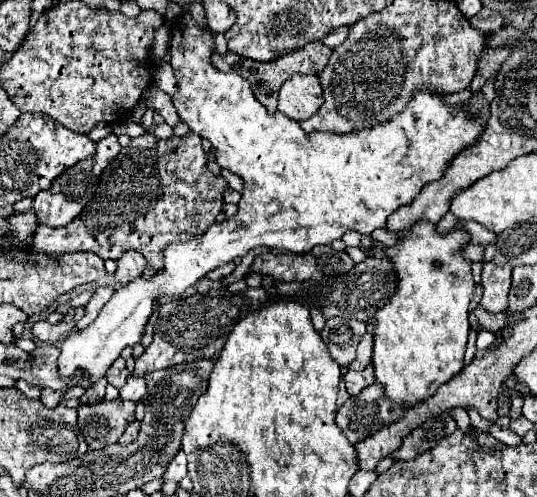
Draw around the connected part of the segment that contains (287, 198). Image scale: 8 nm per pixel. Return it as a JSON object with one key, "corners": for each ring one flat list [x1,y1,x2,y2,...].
{"corners":[[183,16,175,22,171,30,171,66,179,84,179,92,173,96,173,104,181,120,191,128,191,132,201,138,211,140,217,148,217,164,239,174,245,180,243,198,239,202,239,214,227,218,223,224,213,224,203,236,191,238,187,242,169,244,165,248,165,268,155,274,155,278,137,278,117,290,113,298,103,306,101,314,93,324,81,332,73,332,65,338,61,346,61,356,57,360,59,372,63,376,75,376,77,370,85,370,91,380,99,380,109,366,119,358,125,346,135,346,145,332,147,320,153,312,153,300,161,294,181,294,195,284,201,276,217,266,231,262,237,256,245,256,257,246,283,248,291,252,309,252,317,244,331,244,349,230,369,234,375,228,385,228,387,216,399,206,409,204,425,182,441,178,451,158,463,148,477,142,481,134,479,120,471,120,465,110,455,110,443,104,443,98,431,94,429,90,419,90,409,106,395,114,387,124,379,124,361,132,333,134,333,132,311,132,305,134,295,120,289,120,281,112,271,116,261,102,255,100,251,86,245,78,237,74,223,74,211,66,209,56,215,48,211,34,201,32,191,16]]}

